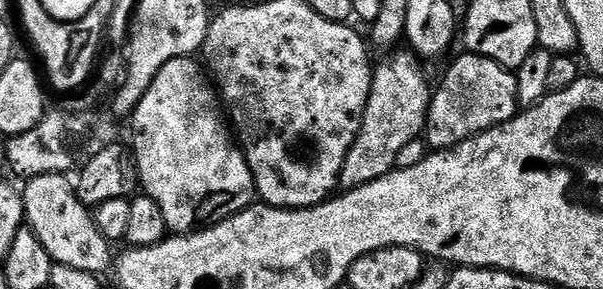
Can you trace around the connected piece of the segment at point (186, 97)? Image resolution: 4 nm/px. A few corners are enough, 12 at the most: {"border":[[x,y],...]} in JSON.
{"border":[[194,56],[165,63],[129,121],[142,192],[211,209],[247,154]]}

